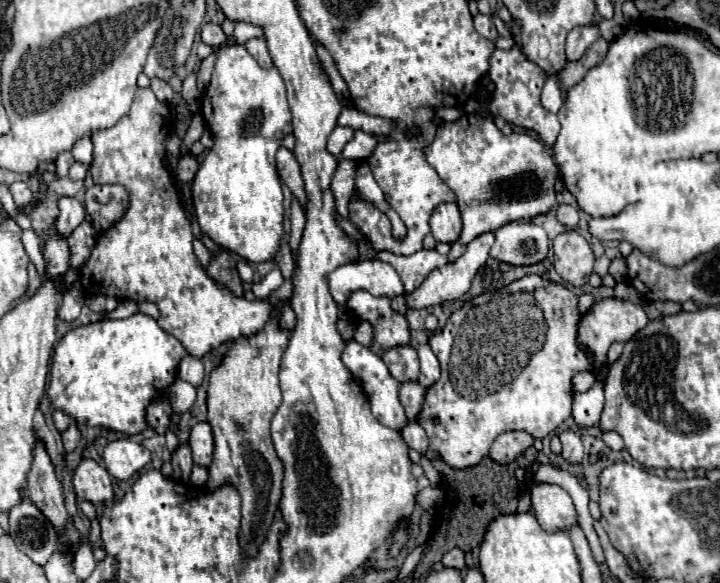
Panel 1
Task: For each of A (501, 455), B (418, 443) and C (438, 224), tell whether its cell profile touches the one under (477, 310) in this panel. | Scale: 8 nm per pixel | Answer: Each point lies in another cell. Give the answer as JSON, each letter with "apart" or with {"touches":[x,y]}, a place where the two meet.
{"A":{"touches":[509,430]},"B":{"touches":[425,434]},"C":"apart"}

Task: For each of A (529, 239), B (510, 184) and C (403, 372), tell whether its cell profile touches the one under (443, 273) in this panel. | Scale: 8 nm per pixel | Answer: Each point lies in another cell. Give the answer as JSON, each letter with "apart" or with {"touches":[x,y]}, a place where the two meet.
{"A":{"touches":[492,244]},"B":{"touches":[449,260]},"C":"apart"}

